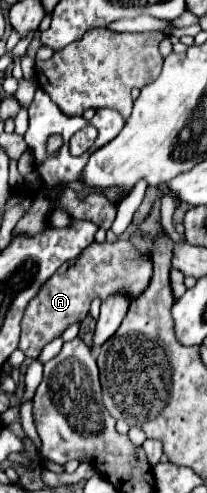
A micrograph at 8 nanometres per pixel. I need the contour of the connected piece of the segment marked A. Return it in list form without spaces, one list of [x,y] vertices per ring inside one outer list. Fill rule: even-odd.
[[[130,241],[116,243],[90,243],[74,261],[64,263],[40,289],[40,293],[28,303],[22,317],[22,337],[18,349],[24,351],[26,357],[36,359],[44,345],[48,345],[56,335],[60,335],[70,323],[80,321],[88,315],[90,301],[100,297],[102,301],[118,291],[126,289],[132,297],[138,297],[152,277],[152,263],[142,255],[134,253]]]

